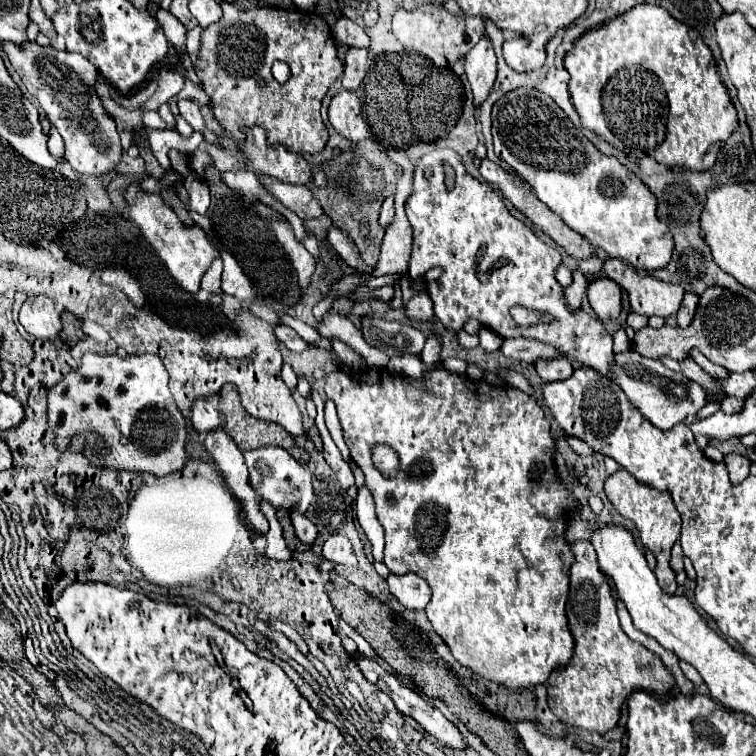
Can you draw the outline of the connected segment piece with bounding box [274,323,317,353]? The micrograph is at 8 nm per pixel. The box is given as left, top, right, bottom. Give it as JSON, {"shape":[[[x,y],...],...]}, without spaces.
{"shape":[[[276,325],[274,327],[274,333],[276,333],[276,337],[278,337],[278,341],[282,341],[290,351],[296,351],[296,353],[300,353],[300,351],[304,351],[306,347],[317,348],[314,343],[304,343],[304,339],[292,329],[292,327],[288,327],[288,325]]]}

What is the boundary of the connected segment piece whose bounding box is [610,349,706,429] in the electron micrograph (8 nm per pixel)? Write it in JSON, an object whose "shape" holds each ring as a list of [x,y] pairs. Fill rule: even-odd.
{"shape":[[[632,349],[614,355],[610,379],[616,381],[630,399],[630,403],[646,419],[652,419],[652,423],[660,429],[674,427],[676,423],[684,421],[688,415],[696,415],[706,405],[706,393],[698,383],[686,379],[682,373],[664,367],[660,361],[644,359],[638,351]]]}

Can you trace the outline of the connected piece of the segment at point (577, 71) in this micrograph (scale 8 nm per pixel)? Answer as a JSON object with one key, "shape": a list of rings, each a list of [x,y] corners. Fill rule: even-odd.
{"shape":[[[636,5],[632,11],[586,31],[566,53],[564,67],[570,73],[568,89],[582,127],[636,159],[648,155],[666,167],[708,171],[714,167],[720,145],[738,129],[736,109],[718,77],[710,49],[698,33],[658,5]]]}

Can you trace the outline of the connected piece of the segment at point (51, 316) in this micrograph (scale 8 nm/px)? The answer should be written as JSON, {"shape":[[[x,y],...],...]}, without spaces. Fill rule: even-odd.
{"shape":[[[46,295],[28,299],[20,309],[18,321],[30,335],[40,339],[56,339],[62,329],[60,315],[54,307],[54,301]]]}

